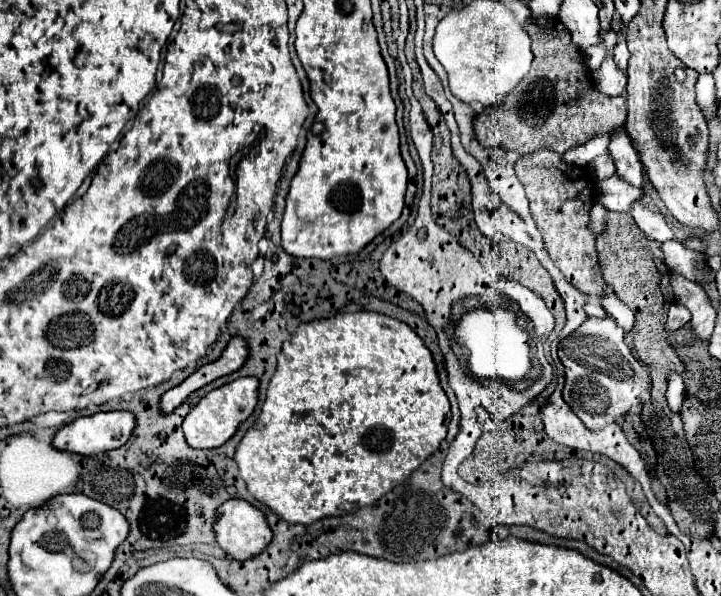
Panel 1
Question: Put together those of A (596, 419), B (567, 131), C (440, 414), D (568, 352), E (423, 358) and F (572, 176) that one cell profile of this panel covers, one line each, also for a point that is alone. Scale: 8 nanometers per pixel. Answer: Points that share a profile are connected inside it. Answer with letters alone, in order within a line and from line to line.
A D
B
C E
F

